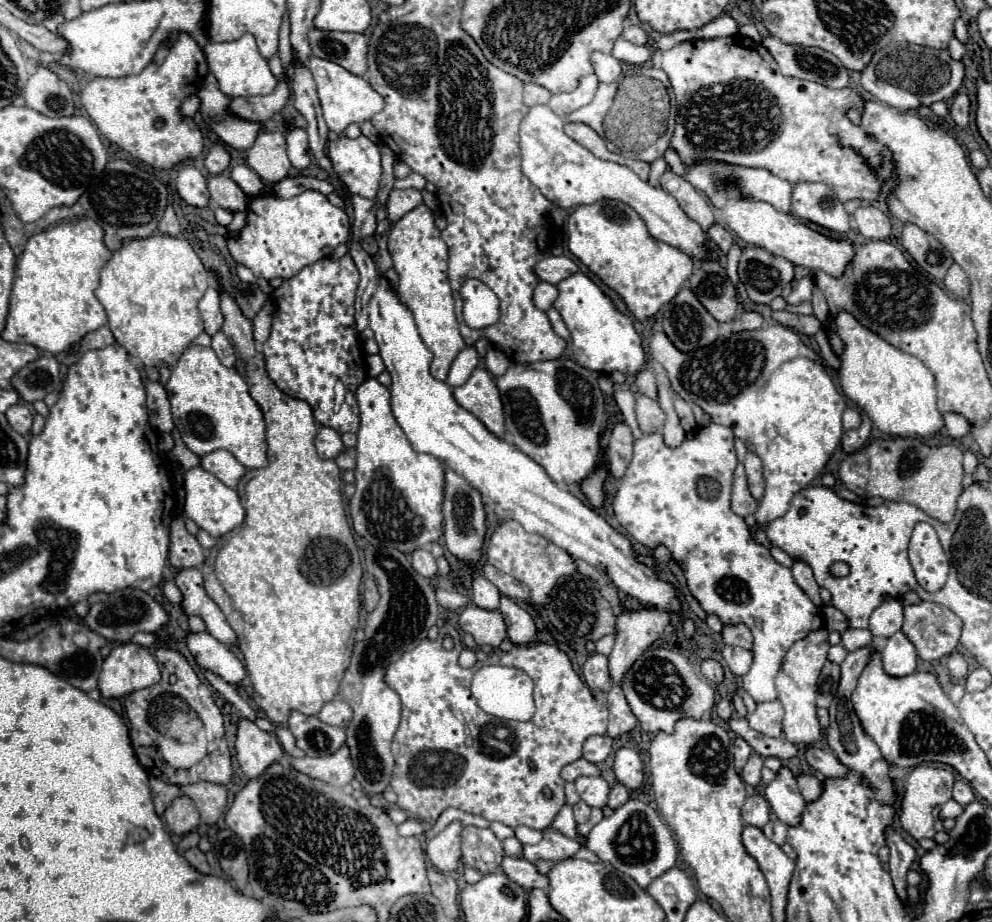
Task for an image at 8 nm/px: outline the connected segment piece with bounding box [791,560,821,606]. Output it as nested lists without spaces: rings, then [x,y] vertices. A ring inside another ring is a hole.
[[[795,560],[791,570],[793,570],[793,576],[795,576],[795,582],[805,590],[805,594],[807,594],[817,606],[821,606],[819,584],[817,584],[815,578],[813,578],[813,570],[811,570],[811,566],[809,566],[807,562],[803,562],[803,560]]]

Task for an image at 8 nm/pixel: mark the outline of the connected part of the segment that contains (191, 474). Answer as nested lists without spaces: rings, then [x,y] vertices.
[[[197,466],[185,472],[185,514],[197,522],[199,528],[207,530],[211,536],[219,538],[237,526],[243,524],[245,520],[245,508],[239,502],[239,494],[233,488],[227,488],[215,474],[207,472],[205,468]]]

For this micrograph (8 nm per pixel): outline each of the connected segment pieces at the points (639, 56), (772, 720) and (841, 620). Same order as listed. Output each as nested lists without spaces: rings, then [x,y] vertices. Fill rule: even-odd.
[[[619,38],[613,46],[613,56],[621,62],[627,62],[627,64],[645,64],[651,56],[651,50],[647,46],[637,46],[637,44],[631,44],[627,42],[625,38]]]
[[[779,700],[757,704],[755,712],[747,720],[749,726],[757,732],[773,738],[783,738],[783,706],[779,704]]]
[[[831,604],[823,606],[823,616],[825,616],[825,628],[827,630],[837,630],[837,632],[845,632],[849,628],[847,618],[843,616],[843,612],[839,612],[837,608],[833,608]]]

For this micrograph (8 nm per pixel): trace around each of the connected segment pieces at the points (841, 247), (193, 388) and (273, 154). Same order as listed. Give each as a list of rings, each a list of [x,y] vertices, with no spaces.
[[[729,200],[723,210],[719,210],[725,216],[727,226],[747,244],[767,248],[771,254],[787,258],[795,266],[811,268],[811,270],[823,270],[835,278],[843,276],[845,268],[851,264],[855,256],[855,246],[851,240],[839,240],[829,238],[817,230],[811,230],[807,224],[803,224],[795,214],[791,212],[779,212],[767,202],[755,202],[755,200]]]
[[[189,346],[181,354],[177,366],[171,370],[165,390],[171,402],[175,428],[189,450],[203,456],[225,448],[245,468],[263,468],[267,464],[263,412],[251,398],[249,388],[239,372],[223,366],[211,348]]]
[[[259,132],[255,144],[247,150],[247,164],[267,182],[275,184],[291,170],[281,132]]]

